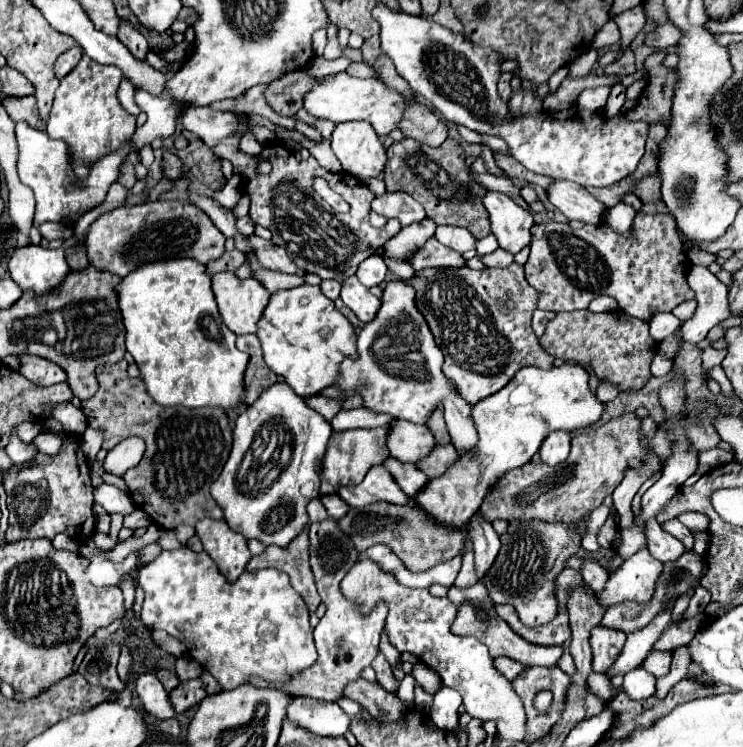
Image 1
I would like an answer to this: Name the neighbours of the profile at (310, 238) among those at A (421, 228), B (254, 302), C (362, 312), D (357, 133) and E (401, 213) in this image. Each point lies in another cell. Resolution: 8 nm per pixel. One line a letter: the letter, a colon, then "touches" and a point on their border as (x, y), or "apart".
A: touches (392, 237)
B: apart
C: touches (348, 277)
D: touches (353, 175)
E: touches (396, 220)

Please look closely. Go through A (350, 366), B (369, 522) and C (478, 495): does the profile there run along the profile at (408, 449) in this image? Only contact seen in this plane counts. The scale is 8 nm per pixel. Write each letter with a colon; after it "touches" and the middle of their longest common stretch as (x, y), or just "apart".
A: touches (410, 421)
B: apart
C: apart

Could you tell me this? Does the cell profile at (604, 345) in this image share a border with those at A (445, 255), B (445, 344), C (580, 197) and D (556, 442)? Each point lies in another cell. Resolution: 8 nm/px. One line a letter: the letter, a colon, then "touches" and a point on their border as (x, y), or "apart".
A: apart
B: touches (544, 349)
C: apart
D: apart

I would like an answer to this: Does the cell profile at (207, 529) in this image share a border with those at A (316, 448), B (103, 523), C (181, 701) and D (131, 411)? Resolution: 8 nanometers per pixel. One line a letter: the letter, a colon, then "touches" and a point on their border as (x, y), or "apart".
A: touches (234, 529)
B: apart
C: apart
D: touches (209, 517)

